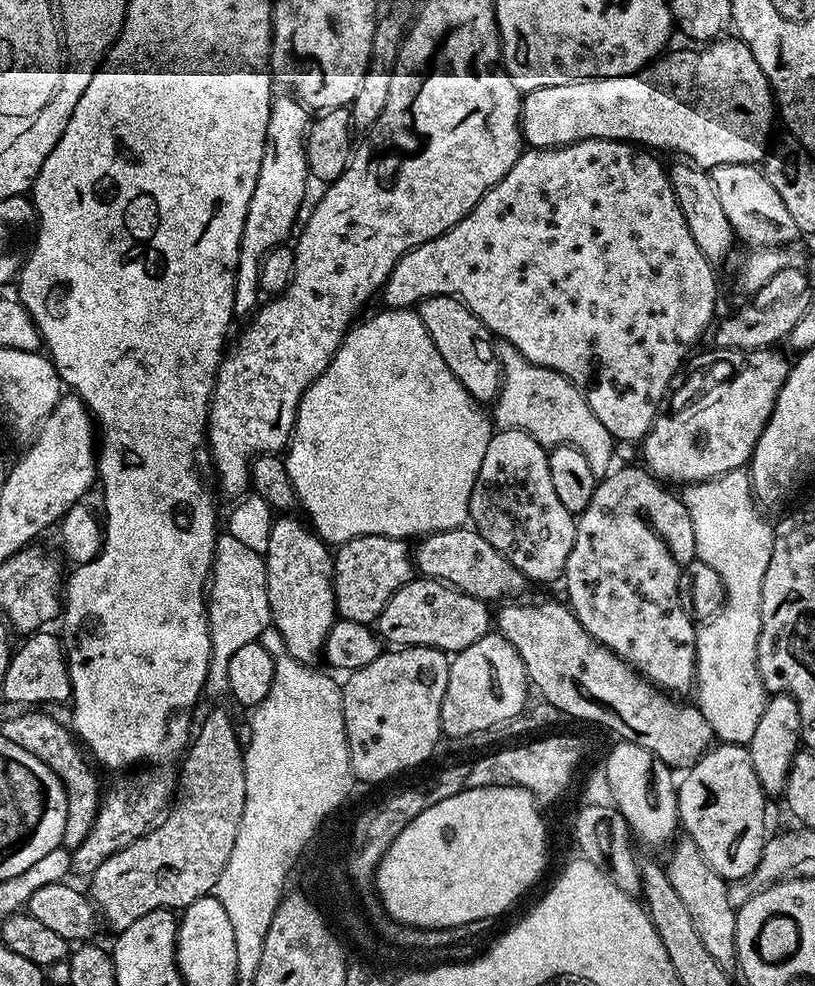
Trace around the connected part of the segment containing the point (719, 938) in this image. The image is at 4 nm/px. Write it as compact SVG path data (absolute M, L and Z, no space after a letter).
M680 838L671 845L668 860L664 864L664 872L670 878L670 886L674 886L678 898L682 898L682 903L690 913L691 920L694 921L694 931L698 933L698 938L702 941L702 946L726 970L736 968L736 909L733 897L730 895L729 881L721 878L702 858L702 850L692 840Z

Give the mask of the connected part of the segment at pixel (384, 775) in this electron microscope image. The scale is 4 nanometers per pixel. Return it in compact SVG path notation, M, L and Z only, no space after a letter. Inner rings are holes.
M400 646L395 650L384 650L370 666L362 666L343 681L344 729L348 739L348 757L352 763L352 774L357 781L380 784L407 768L416 768L423 760L432 756L436 743L442 740L440 711L442 698L446 694L449 653L440 648L426 646Z

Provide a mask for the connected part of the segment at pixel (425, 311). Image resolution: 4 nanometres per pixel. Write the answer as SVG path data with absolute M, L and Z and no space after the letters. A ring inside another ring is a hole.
M428 296L420 301L418 311L434 346L438 346L438 354L442 354L442 362L450 366L454 378L458 378L478 402L495 401L500 392L500 363L494 337L485 324L462 300L455 300L452 296Z

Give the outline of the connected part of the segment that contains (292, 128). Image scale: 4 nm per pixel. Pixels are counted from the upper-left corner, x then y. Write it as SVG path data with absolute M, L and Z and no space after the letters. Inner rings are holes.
M277 95L272 102L270 122L266 126L264 153L258 170L258 182L254 182L254 194L250 194L250 206L246 210L244 233L238 250L234 306L232 307L237 317L251 317L261 303L260 267L262 262L270 249L277 248L289 239L287 236L291 234L292 227L294 232L297 227L296 215L304 204L304 195L308 192L308 184L310 185L310 173L304 149L310 127L310 112L295 96L280 95Z

